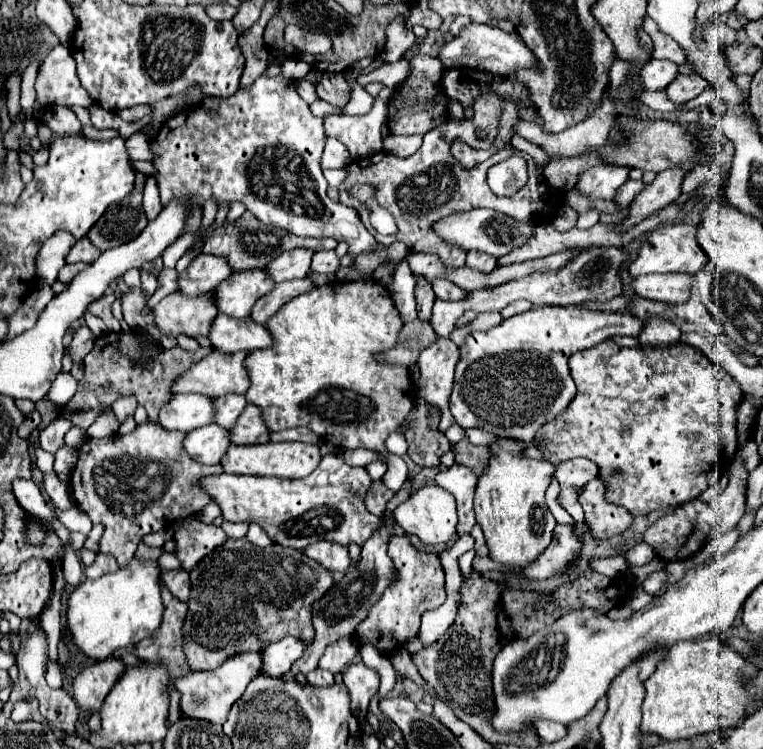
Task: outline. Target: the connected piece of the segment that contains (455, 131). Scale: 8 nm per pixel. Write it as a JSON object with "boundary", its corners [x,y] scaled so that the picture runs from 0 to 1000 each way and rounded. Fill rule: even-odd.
{"boundary":[[[638,121],[638,124],[630,124],[623,130],[623,156],[620,156],[623,162],[599,164],[599,162],[588,159],[581,170],[573,170],[554,183],[554,194],[549,196],[549,202],[544,207],[539,207],[533,212],[523,212],[518,207],[497,202],[497,204],[489,204],[484,210],[476,210],[471,215],[460,215],[455,223],[455,239],[444,247],[444,268],[455,276],[463,276],[471,284],[476,300],[497,324],[512,327],[515,319],[523,319],[533,327],[533,332],[539,338],[552,338],[552,335],[554,338],[573,338],[578,343],[578,348],[591,354],[591,356],[609,354],[609,335],[604,330],[594,330],[594,327],[586,327],[583,322],[575,322],[573,311],[567,308],[567,300],[575,292],[594,287],[594,284],[617,282],[623,276],[638,276],[638,279],[657,282],[667,290],[675,290],[675,295],[691,295],[691,290],[720,290],[725,284],[727,274],[733,271],[733,266],[720,266],[730,255],[725,255],[725,250],[720,250],[717,242],[704,231],[701,215],[693,207],[688,210],[693,239],[672,263],[651,263],[641,252],[638,226],[644,220],[651,220],[654,215],[662,215],[664,210],[678,207],[678,199],[664,196],[617,228],[604,226],[604,220],[594,212],[594,207],[591,207],[591,191],[594,188],[607,188],[620,199],[641,199],[644,191],[649,188],[651,175],[654,175],[657,148],[659,148],[659,132],[649,121]],[[623,170],[636,172],[641,178],[641,186],[628,188],[623,183]],[[463,244],[491,244],[494,247],[494,266],[518,290],[518,298],[523,303],[520,314],[502,316],[486,303],[484,282],[473,271],[468,271],[463,263],[457,263],[457,258],[455,258],[455,252]]]}

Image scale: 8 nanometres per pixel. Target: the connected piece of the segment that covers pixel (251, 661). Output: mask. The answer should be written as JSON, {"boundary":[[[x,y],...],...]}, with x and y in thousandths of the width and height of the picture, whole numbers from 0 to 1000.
{"boundary":[[[313,872],[298,877],[284,893],[274,896],[256,896],[242,904],[235,904],[227,917],[237,925],[237,952],[248,960],[263,960],[274,965],[292,968],[303,941],[318,928],[326,909],[339,901],[339,872]]]}

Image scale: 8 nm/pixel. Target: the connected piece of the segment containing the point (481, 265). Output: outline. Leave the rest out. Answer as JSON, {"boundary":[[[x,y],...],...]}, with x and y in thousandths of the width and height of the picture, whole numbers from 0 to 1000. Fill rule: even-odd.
{"boundary":[[[612,335],[612,354],[620,359],[641,364],[641,359],[649,359],[651,346],[638,340],[638,338],[630,338],[630,335]]]}

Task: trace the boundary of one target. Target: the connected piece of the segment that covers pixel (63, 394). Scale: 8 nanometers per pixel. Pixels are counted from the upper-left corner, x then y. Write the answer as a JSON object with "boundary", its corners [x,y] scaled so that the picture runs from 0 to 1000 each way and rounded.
{"boundary":[[[80,495],[72,503],[72,509],[69,509],[69,514],[67,514],[64,525],[62,525],[62,533],[67,538],[72,538],[72,541],[85,541],[90,535],[90,530],[98,527],[98,519],[101,519],[98,503],[93,503],[93,501],[88,501],[88,498]]]}

